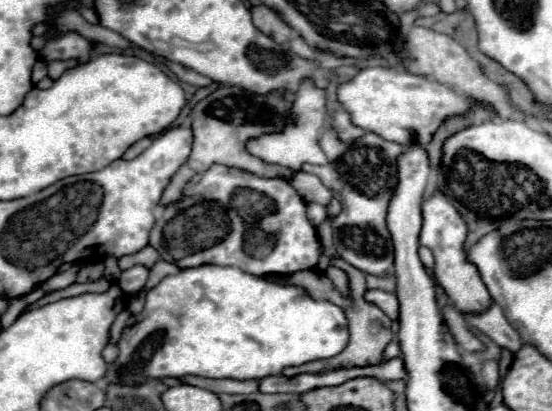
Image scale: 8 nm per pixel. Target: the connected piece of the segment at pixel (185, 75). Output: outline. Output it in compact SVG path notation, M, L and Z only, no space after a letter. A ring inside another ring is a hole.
M161 59L161 61L177 75L179 81L185 81L185 83L195 85L195 87L207 87L207 85L211 85L211 79L209 79L209 77L205 77L205 75L193 71L193 69L187 69L187 67L179 65L179 63L169 63L169 61L165 61L165 59Z

